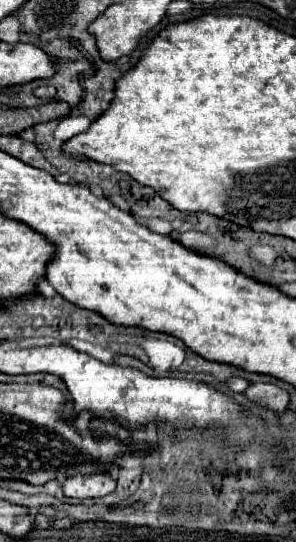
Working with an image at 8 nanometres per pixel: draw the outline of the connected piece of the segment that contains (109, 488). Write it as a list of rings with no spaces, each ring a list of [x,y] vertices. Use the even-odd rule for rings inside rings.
[[[109,472],[75,474],[63,482],[63,492],[69,498],[99,498],[115,490],[117,482]]]

